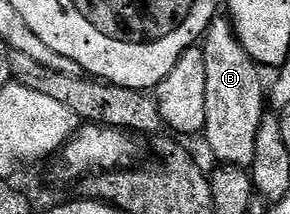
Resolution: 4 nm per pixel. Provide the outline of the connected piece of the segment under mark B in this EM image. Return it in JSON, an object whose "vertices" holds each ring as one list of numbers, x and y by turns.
{"vertices":[[216,16,211,21,207,33,201,42,205,56,205,124,202,137,207,138,207,146,219,157,220,163,228,166,250,167,253,160,253,148,257,142,257,128,263,115,263,82,259,79,260,67,245,52,245,48,235,36,235,27,226,17]]}

